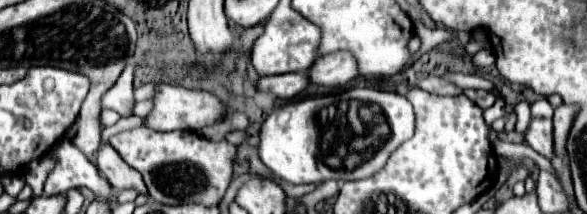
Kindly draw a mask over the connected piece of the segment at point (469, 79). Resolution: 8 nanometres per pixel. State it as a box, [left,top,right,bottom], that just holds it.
[446,74,494,92]

